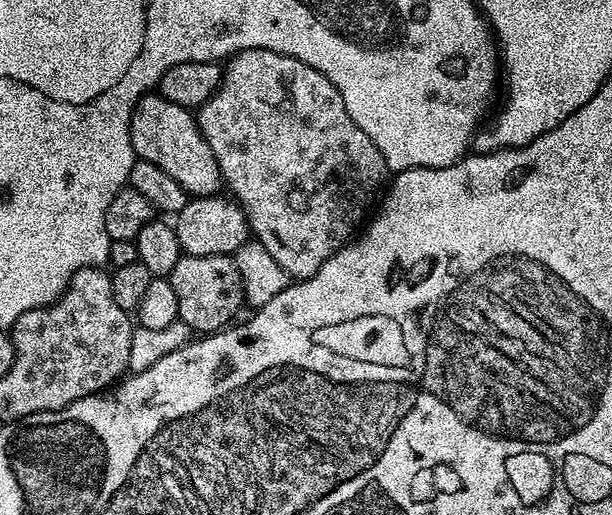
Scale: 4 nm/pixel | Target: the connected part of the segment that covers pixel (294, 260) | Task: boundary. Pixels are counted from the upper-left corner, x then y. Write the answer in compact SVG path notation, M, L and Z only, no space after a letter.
M245 50L230 57L223 68L223 81L219 83L219 89L198 108L197 119L205 142L209 142L209 150L213 150L213 158L217 158L226 191L234 197L247 216L250 235L259 240L261 246L269 250L269 258L273 258L273 262L277 262L277 266L281 266L281 270L285 270L288 277L296 281L315 276L324 262L356 235L357 229L364 223L363 215L375 196L375 188L384 187L383 175L388 175L389 172L381 150L373 146L373 138L369 138L369 134L365 134L365 130L361 130L361 126L357 126L357 122L349 118L349 110L345 110L343 95L339 93L337 86L333 86L333 82L329 82L325 74L313 70L313 66L305 66L305 62L277 54L273 50Z

